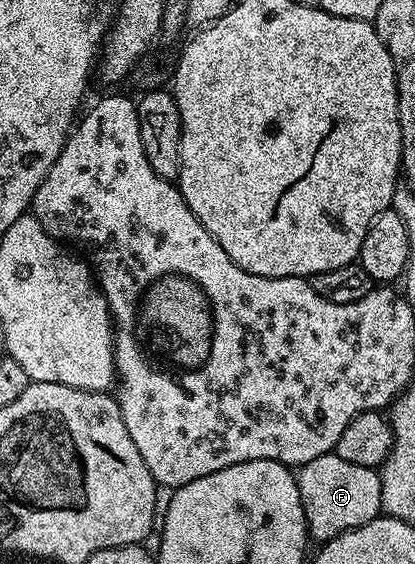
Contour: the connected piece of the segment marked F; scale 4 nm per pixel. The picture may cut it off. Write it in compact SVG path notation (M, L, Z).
M333 452L323 454L296 469L299 498L309 527L309 539L324 542L355 530L382 515L381 474L376 468L355 466Z

